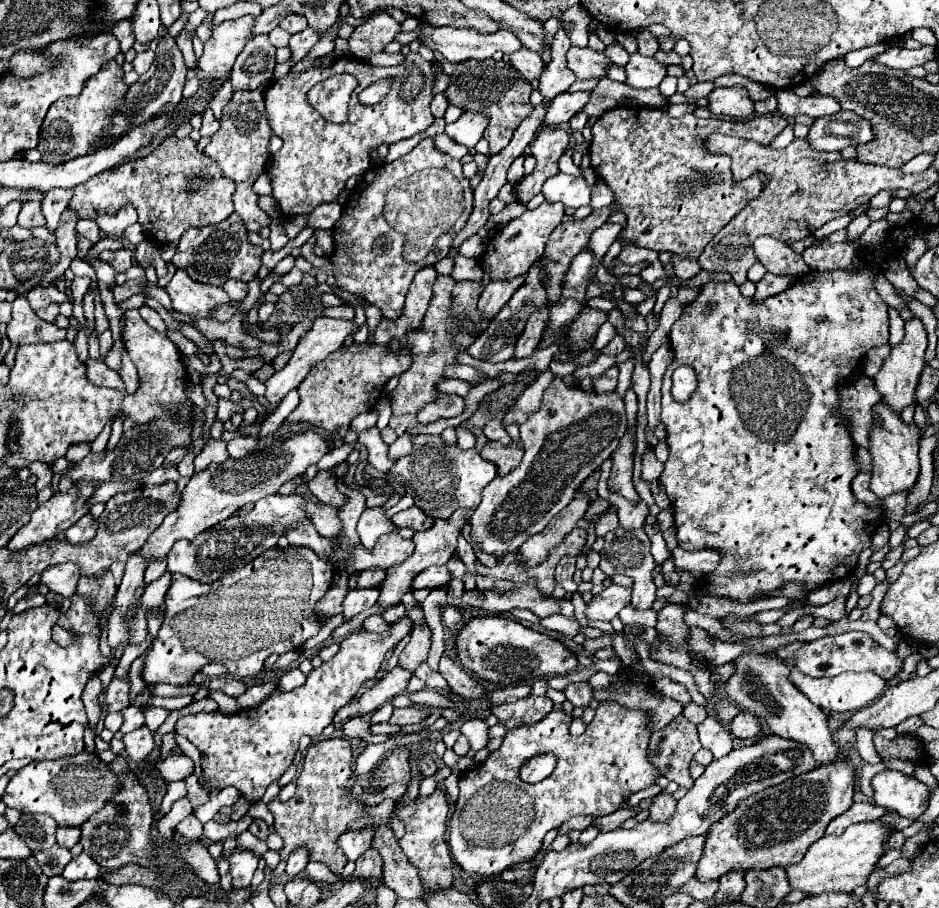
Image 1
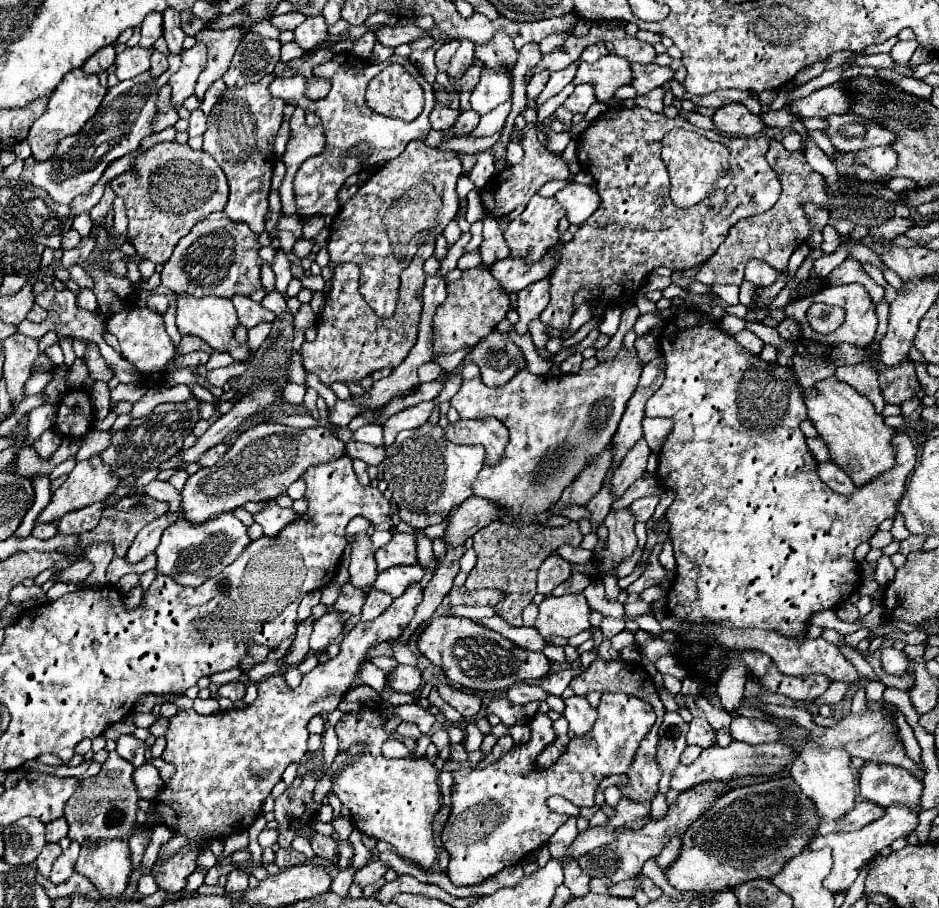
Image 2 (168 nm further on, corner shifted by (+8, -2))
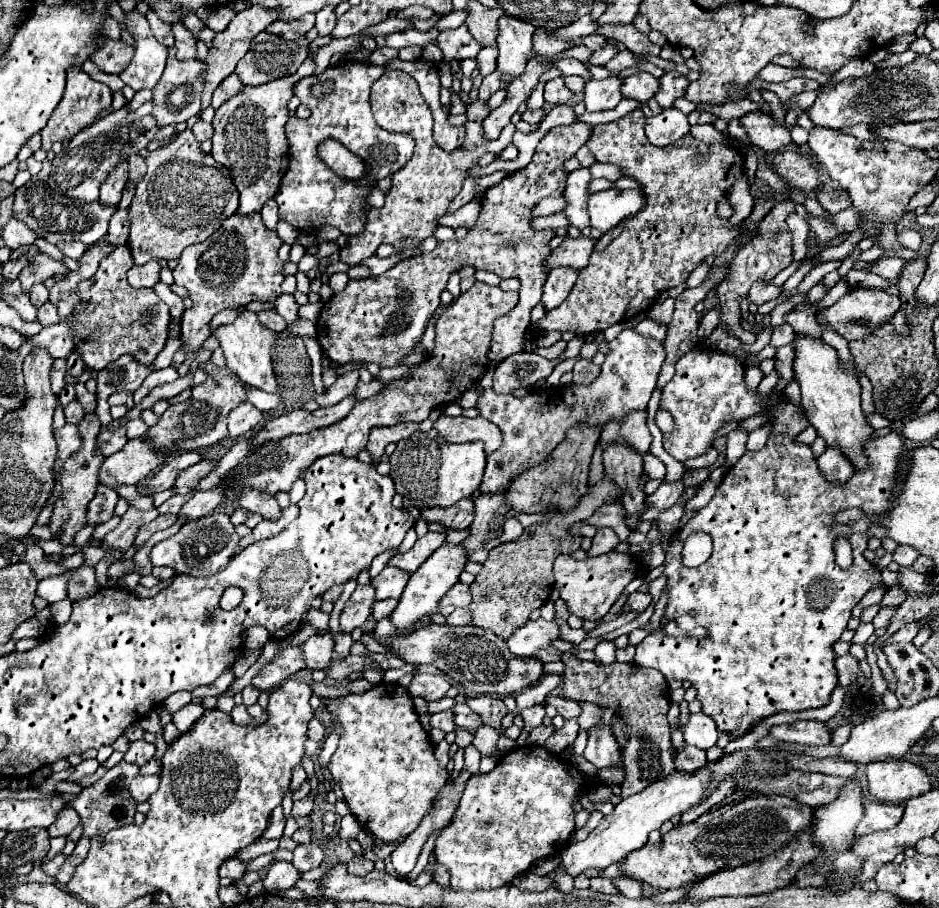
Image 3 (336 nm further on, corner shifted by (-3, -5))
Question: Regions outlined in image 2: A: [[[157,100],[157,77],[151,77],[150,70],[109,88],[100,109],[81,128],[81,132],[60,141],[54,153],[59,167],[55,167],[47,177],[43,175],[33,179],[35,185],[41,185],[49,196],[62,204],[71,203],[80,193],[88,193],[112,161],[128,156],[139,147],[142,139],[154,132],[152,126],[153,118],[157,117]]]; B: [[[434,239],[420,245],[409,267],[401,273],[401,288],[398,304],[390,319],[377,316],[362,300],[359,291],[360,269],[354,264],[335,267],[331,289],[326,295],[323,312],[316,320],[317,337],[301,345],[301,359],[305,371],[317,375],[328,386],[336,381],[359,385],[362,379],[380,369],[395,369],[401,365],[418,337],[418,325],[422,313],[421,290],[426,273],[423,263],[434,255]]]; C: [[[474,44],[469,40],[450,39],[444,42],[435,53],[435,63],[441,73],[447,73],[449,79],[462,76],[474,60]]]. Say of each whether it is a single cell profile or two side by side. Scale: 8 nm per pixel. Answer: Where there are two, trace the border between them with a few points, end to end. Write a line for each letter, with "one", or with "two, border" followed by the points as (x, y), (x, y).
A: one
B: one
C: two, border (461, 40), (453, 56), (446, 72)

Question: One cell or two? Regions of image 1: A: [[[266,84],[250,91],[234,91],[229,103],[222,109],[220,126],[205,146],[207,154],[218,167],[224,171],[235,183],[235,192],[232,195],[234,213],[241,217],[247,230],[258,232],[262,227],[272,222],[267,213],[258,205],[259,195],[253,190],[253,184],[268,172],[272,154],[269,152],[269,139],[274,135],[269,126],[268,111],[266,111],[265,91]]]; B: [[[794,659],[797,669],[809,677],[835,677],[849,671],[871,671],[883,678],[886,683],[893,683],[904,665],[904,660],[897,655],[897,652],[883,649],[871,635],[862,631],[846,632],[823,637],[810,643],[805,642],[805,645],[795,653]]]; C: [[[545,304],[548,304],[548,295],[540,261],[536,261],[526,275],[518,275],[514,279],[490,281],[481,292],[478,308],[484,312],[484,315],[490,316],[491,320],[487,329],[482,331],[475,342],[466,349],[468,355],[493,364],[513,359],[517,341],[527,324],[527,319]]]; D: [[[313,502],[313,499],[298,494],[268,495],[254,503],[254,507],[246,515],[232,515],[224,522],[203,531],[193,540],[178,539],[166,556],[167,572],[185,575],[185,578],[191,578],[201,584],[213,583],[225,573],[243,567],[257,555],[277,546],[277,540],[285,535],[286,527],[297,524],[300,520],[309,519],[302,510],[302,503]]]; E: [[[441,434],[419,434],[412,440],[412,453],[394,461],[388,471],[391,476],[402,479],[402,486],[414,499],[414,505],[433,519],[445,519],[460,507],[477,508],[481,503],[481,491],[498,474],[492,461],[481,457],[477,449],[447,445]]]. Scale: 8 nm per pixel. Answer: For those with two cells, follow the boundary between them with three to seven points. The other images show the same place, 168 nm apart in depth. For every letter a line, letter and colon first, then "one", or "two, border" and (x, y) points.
A: one
B: one
C: two, border (526, 275), (524, 283), (504, 306), (491, 317)
D: one
E: one

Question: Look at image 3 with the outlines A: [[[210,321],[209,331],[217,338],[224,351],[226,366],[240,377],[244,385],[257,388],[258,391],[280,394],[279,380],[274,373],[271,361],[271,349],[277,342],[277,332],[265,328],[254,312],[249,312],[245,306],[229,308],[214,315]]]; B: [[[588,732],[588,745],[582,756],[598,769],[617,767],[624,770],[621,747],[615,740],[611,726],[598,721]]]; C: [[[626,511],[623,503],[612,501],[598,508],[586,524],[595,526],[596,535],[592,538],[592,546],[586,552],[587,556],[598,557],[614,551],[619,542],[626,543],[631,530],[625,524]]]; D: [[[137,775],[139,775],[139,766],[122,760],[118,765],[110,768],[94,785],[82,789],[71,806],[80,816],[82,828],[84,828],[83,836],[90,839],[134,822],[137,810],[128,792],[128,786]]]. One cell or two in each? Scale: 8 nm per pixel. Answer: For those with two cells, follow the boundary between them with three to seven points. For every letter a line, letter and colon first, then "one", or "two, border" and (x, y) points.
A: two, border (246, 309), (230, 323), (220, 325), (212, 333)
B: one
C: two, border (597, 529), (600, 527), (611, 527), (616, 532), (617, 538), (620, 541)
D: one

